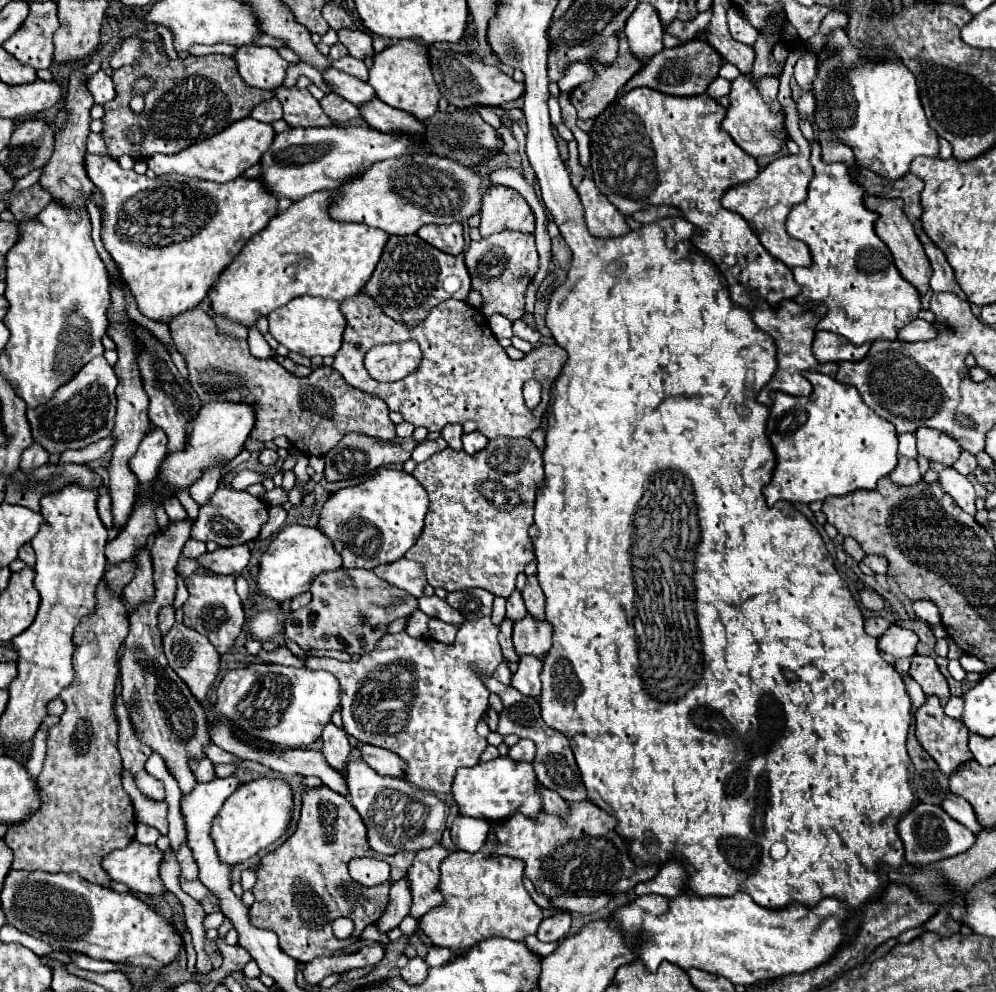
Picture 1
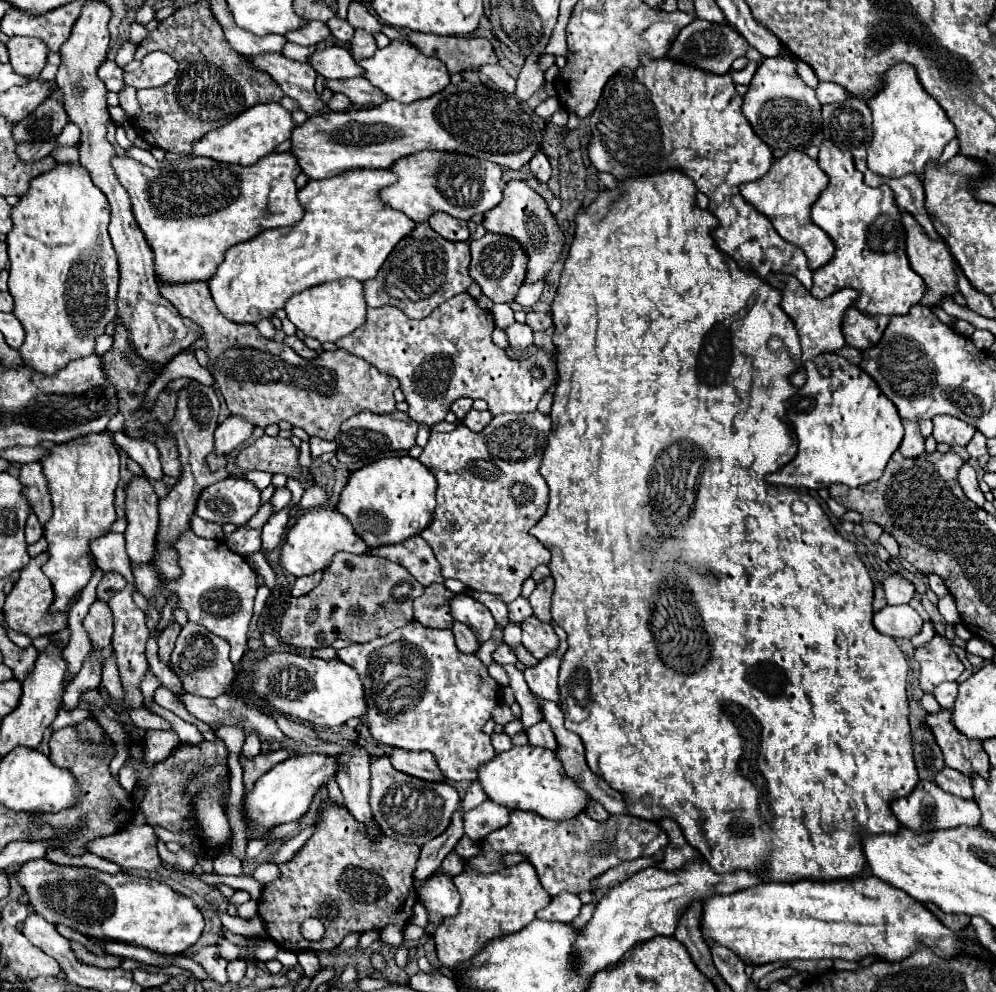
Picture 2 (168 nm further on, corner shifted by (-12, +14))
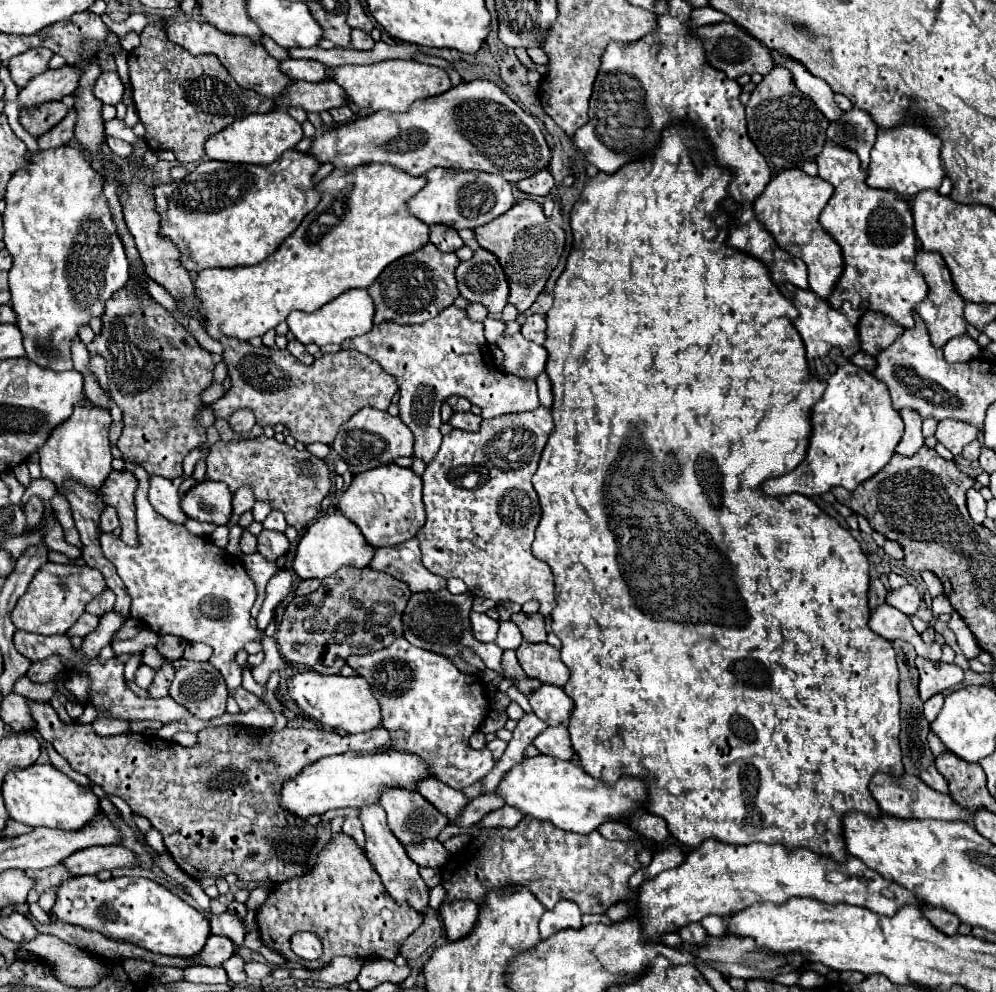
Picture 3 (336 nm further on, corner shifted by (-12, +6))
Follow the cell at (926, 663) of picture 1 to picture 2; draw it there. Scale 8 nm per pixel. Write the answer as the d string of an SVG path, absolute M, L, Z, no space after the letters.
M935 634L925 646L915 648L915 660L921 668L921 690L927 694L935 690L935 684L957 680L963 674L963 662L951 650L949 640L939 634Z

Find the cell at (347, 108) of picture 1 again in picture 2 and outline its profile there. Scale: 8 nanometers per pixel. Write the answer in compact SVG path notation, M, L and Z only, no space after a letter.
M333 94L333 98L329 100L329 110L337 110L337 112L343 112L343 110L347 110L349 106L351 106L351 102L347 100L347 96L343 96L343 94Z

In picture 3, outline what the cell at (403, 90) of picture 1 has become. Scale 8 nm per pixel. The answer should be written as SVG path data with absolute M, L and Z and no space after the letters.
M387 60L373 66L339 66L331 70L331 76L339 86L343 86L351 104L359 108L365 108L369 104L373 112L407 112L415 100L439 96L451 88L449 74L443 68L415 60Z

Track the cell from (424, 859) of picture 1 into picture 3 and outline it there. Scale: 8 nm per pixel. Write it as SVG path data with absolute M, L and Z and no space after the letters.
M465 900L441 902L439 914L445 924L445 932L449 940L459 940L459 936L467 936L477 920L477 904L467 904Z

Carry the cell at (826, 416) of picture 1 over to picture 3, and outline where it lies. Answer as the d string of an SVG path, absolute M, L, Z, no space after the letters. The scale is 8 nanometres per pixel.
M839 350L829 356L829 362L821 364L821 370L817 370L827 374L827 388L809 414L811 436L805 460L793 472L763 482L761 488L769 496L791 492L819 496L829 492L833 486L843 486L853 492L891 460L895 446L903 436L903 420L891 406L887 386L863 368L851 364Z

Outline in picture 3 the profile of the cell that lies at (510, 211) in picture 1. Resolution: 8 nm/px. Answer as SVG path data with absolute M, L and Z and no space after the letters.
M531 198L517 200L511 210L491 220L491 224L475 228L475 238L479 246L493 252L503 264L507 282L511 284L509 304L517 306L519 312L527 310L537 300L565 250L565 232L551 218L547 218L541 204Z

